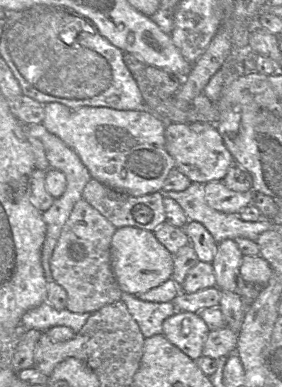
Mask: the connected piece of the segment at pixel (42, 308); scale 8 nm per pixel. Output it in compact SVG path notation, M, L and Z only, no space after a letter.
M44 302L27 311L22 317L21 325L26 330L36 329L42 333L55 326L67 326L77 334L91 315L90 312L73 313L67 309L57 310Z

